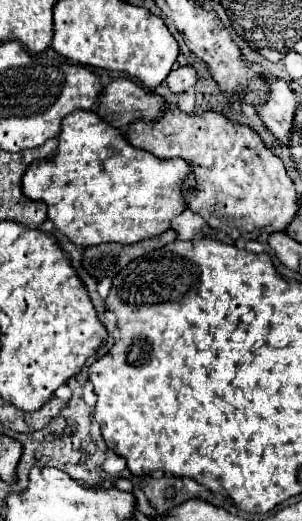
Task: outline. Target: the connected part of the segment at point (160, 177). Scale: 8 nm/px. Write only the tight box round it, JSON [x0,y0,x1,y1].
[22,111,190,247]

